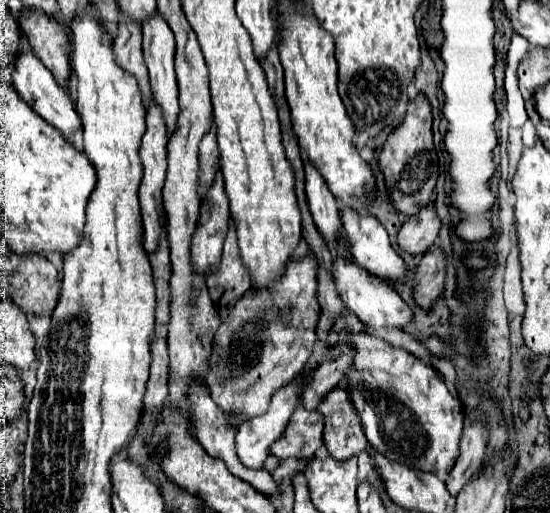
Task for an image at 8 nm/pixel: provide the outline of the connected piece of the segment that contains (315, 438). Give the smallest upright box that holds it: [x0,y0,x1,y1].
[269,406,323,460]

